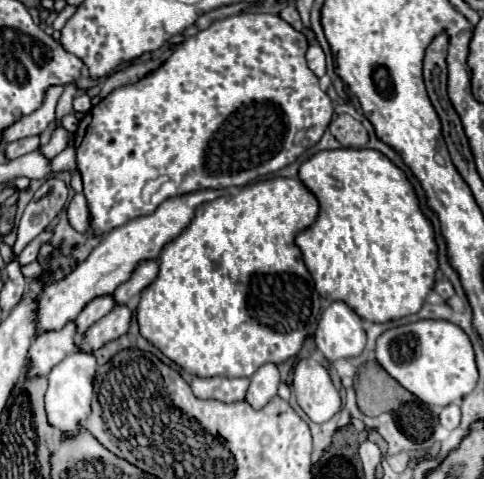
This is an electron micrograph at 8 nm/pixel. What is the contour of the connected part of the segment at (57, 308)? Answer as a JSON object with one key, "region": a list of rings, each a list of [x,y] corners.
{"region":[[[204,189],[204,191],[196,191],[196,193],[166,199],[152,215],[132,219],[126,225],[116,227],[114,231],[104,235],[100,245],[88,255],[86,261],[82,261],[68,277],[64,277],[62,281],[50,283],[44,289],[42,299],[38,303],[38,333],[50,331],[50,329],[62,329],[68,321],[76,319],[76,315],[84,309],[84,305],[88,301],[92,301],[98,295],[114,293],[114,289],[120,283],[130,279],[134,267],[140,261],[160,257],[162,247],[186,229],[186,225],[192,221],[194,211],[200,203],[212,201],[212,199],[216,199],[224,193],[226,191],[222,191],[222,189]]]}

